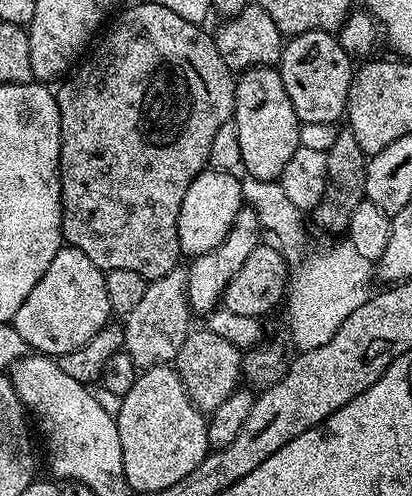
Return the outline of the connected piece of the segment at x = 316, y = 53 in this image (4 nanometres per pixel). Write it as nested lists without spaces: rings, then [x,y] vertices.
[[[310,31],[290,36],[284,42],[277,70],[281,81],[285,81],[285,93],[289,93],[289,101],[293,101],[293,109],[297,113],[300,123],[325,121],[326,123],[338,124],[344,118],[347,98],[349,97],[349,85],[353,74],[353,59],[332,32]]]

